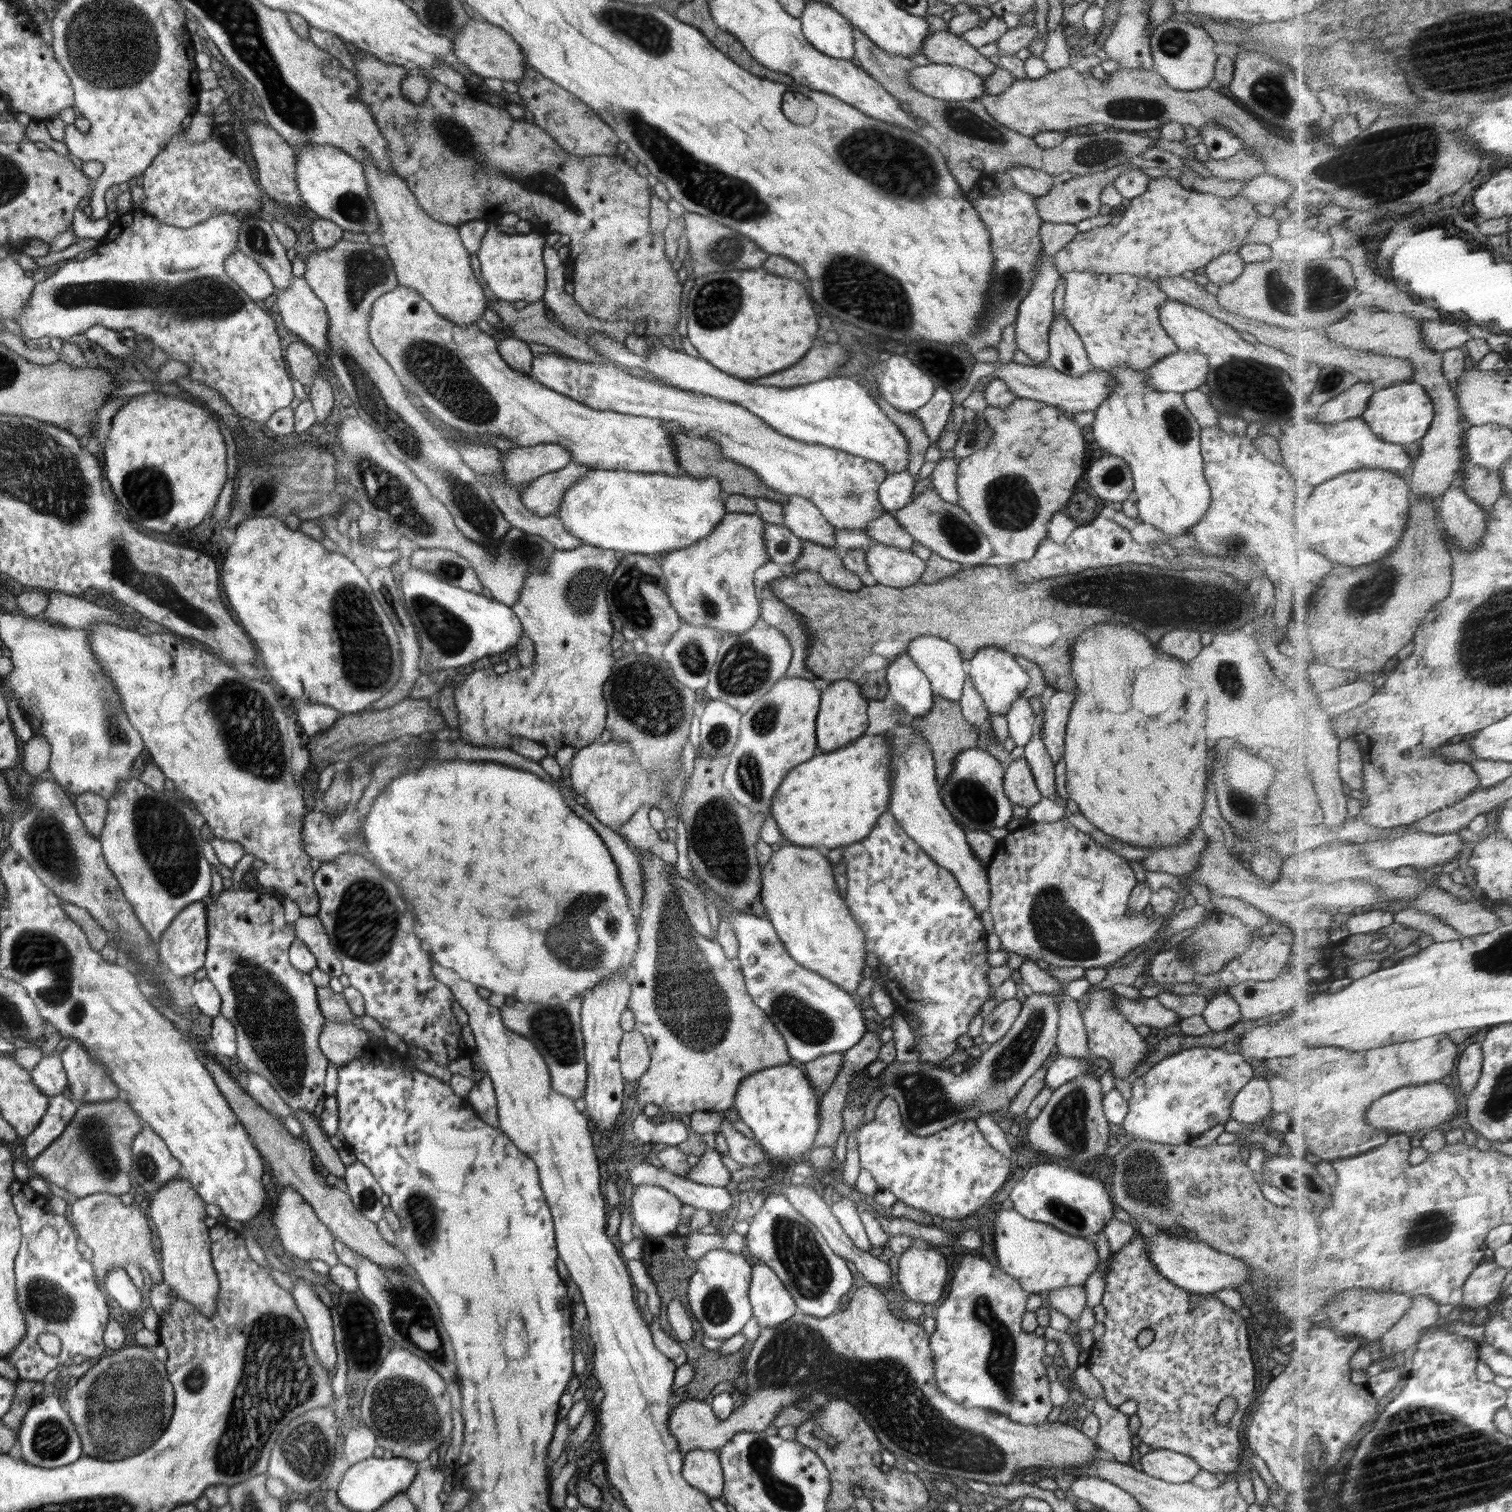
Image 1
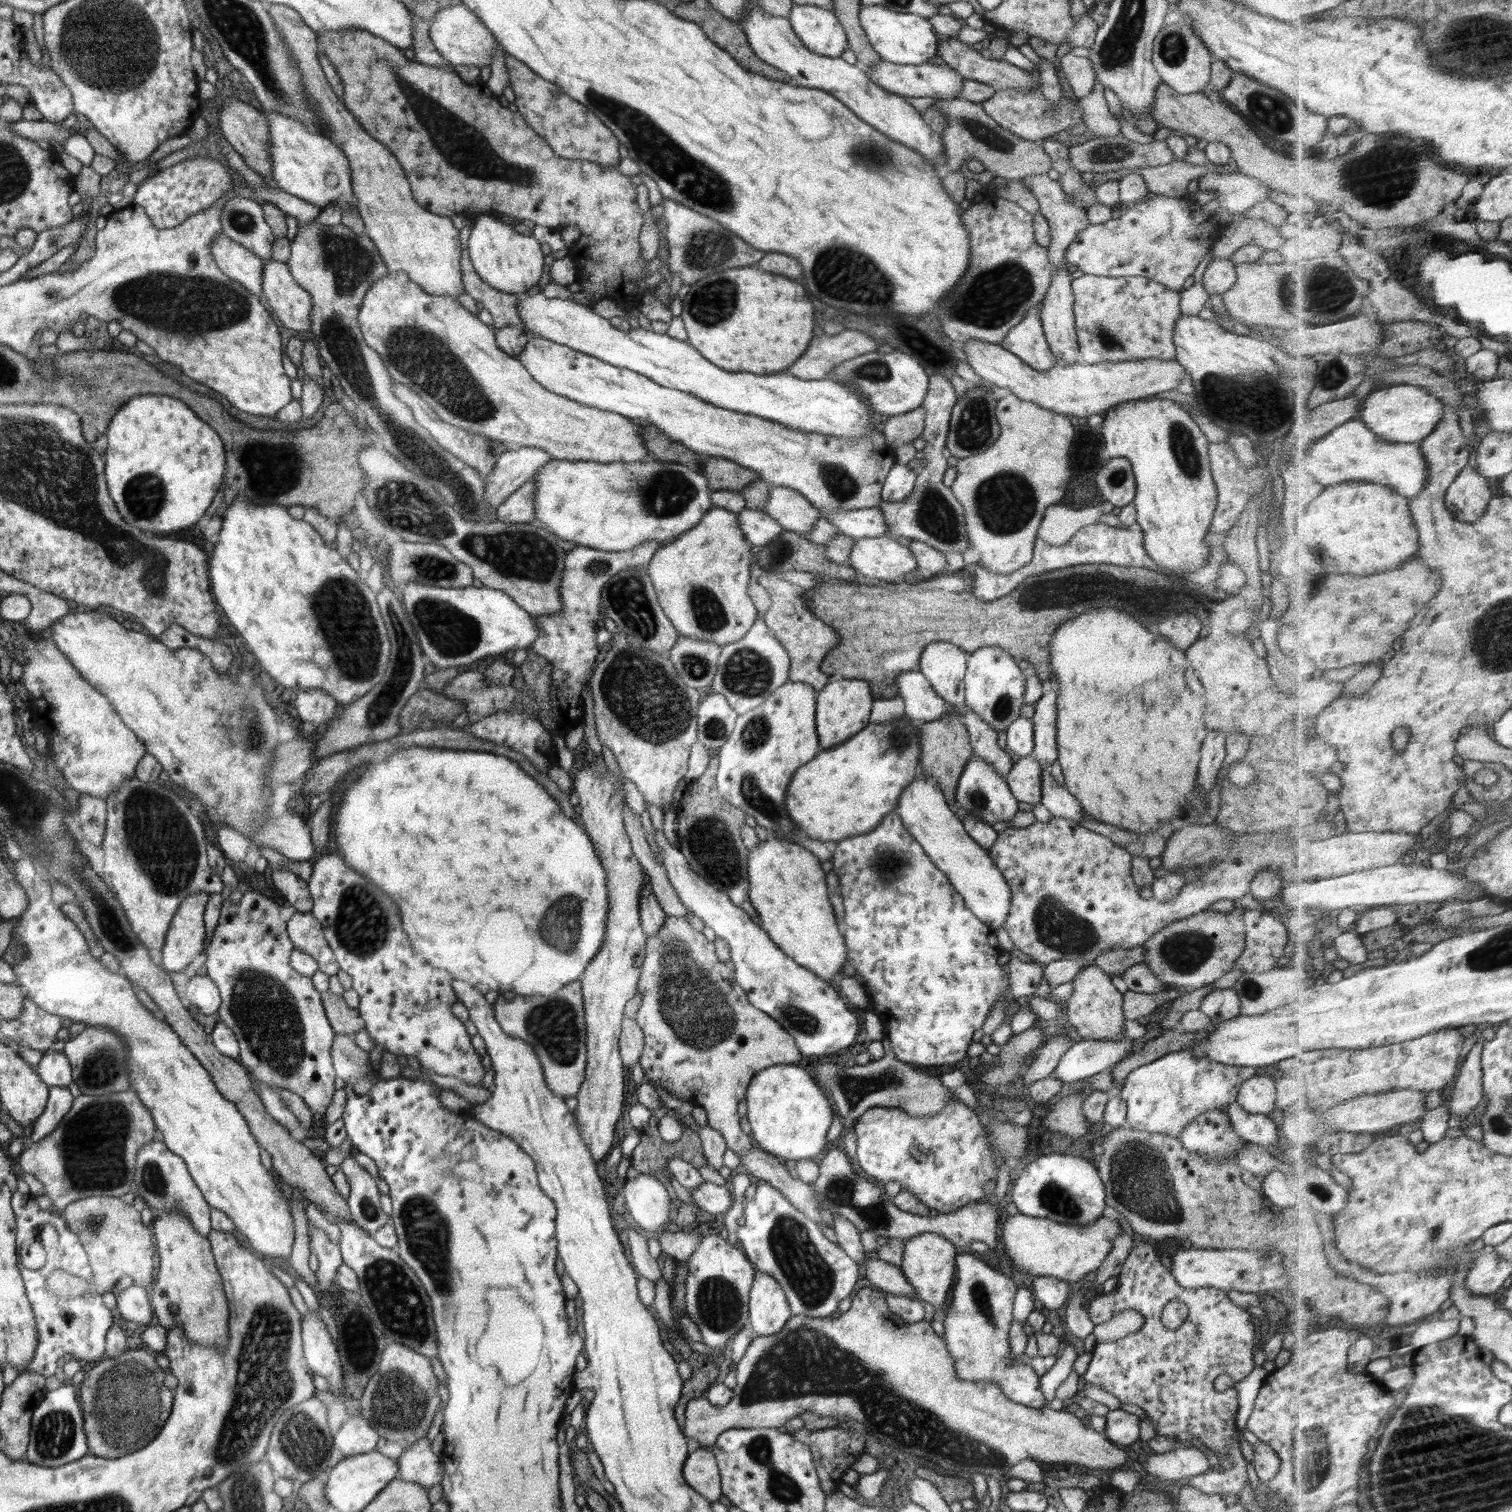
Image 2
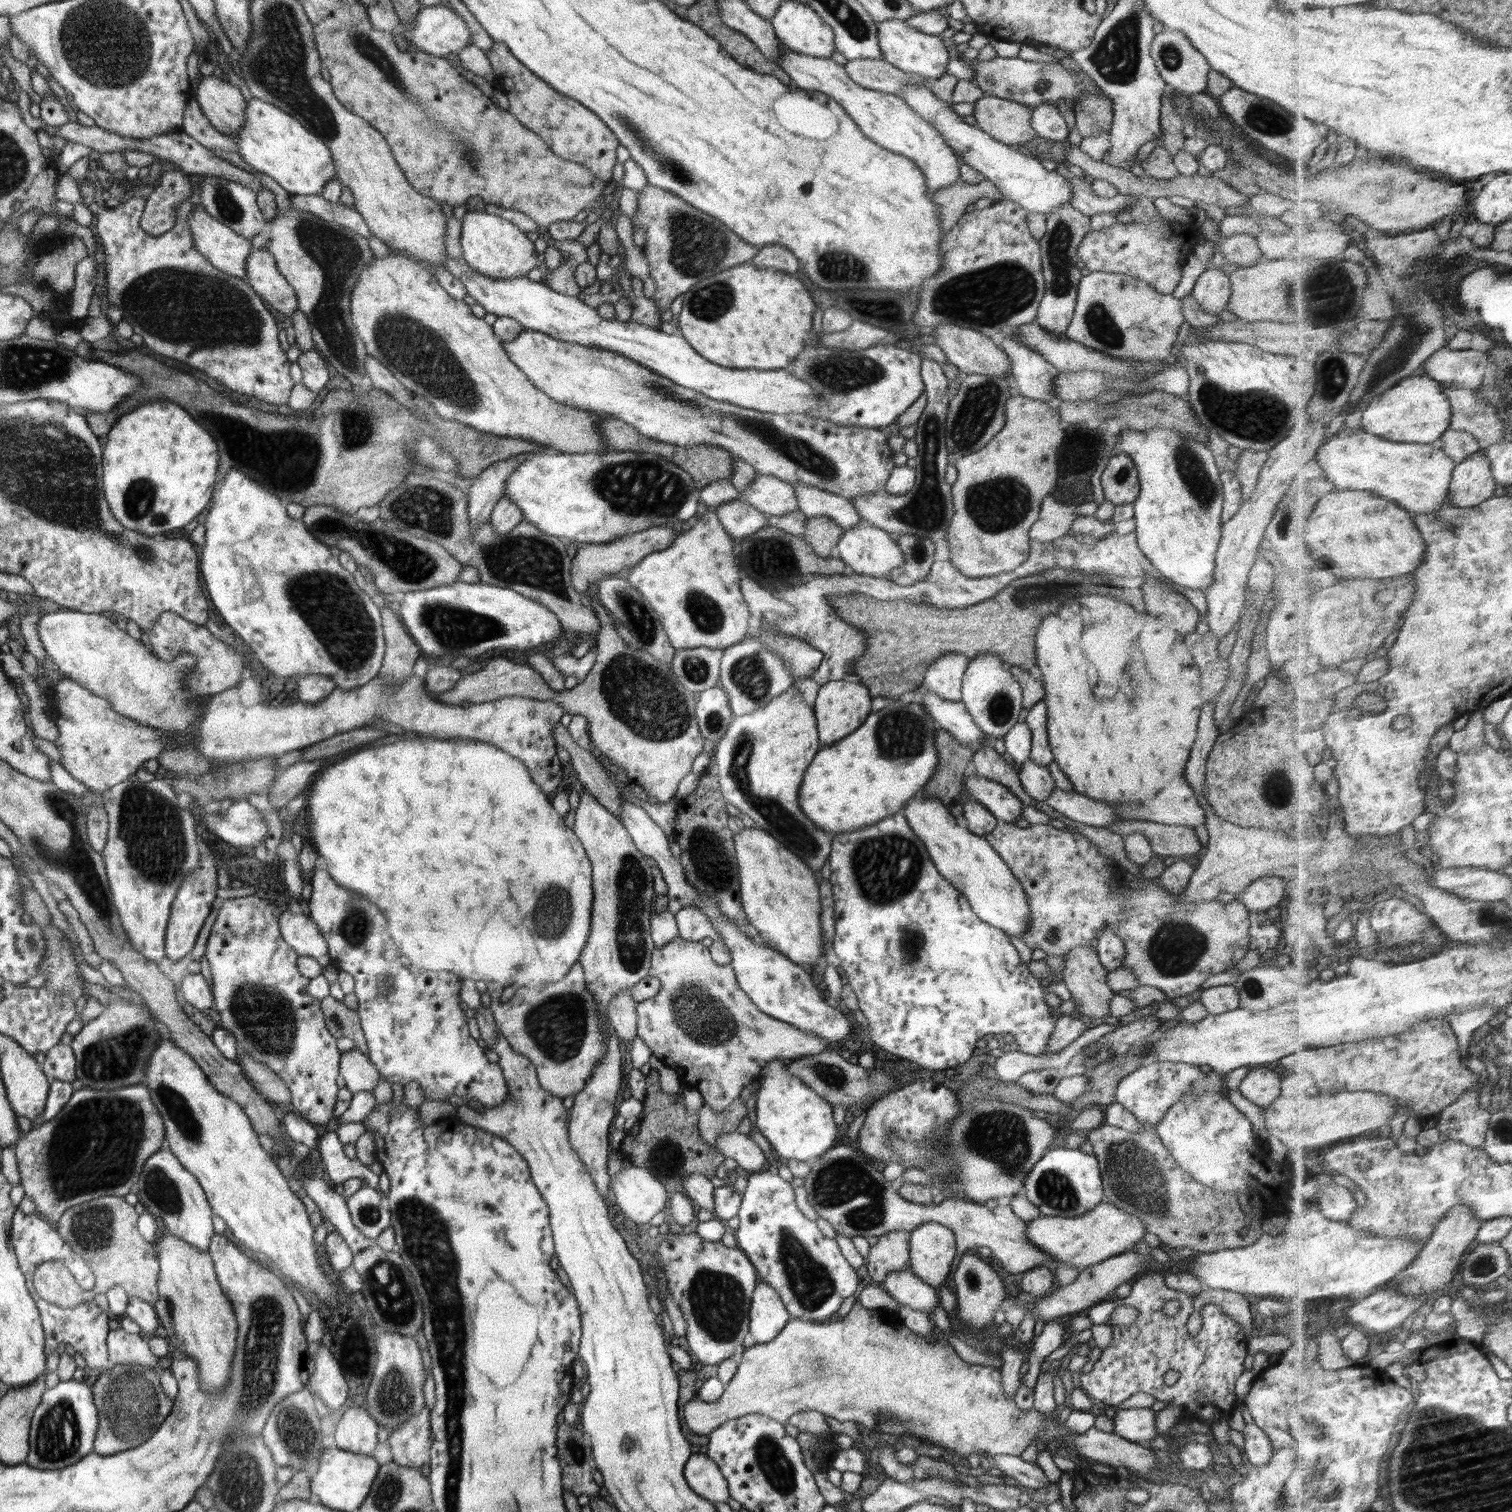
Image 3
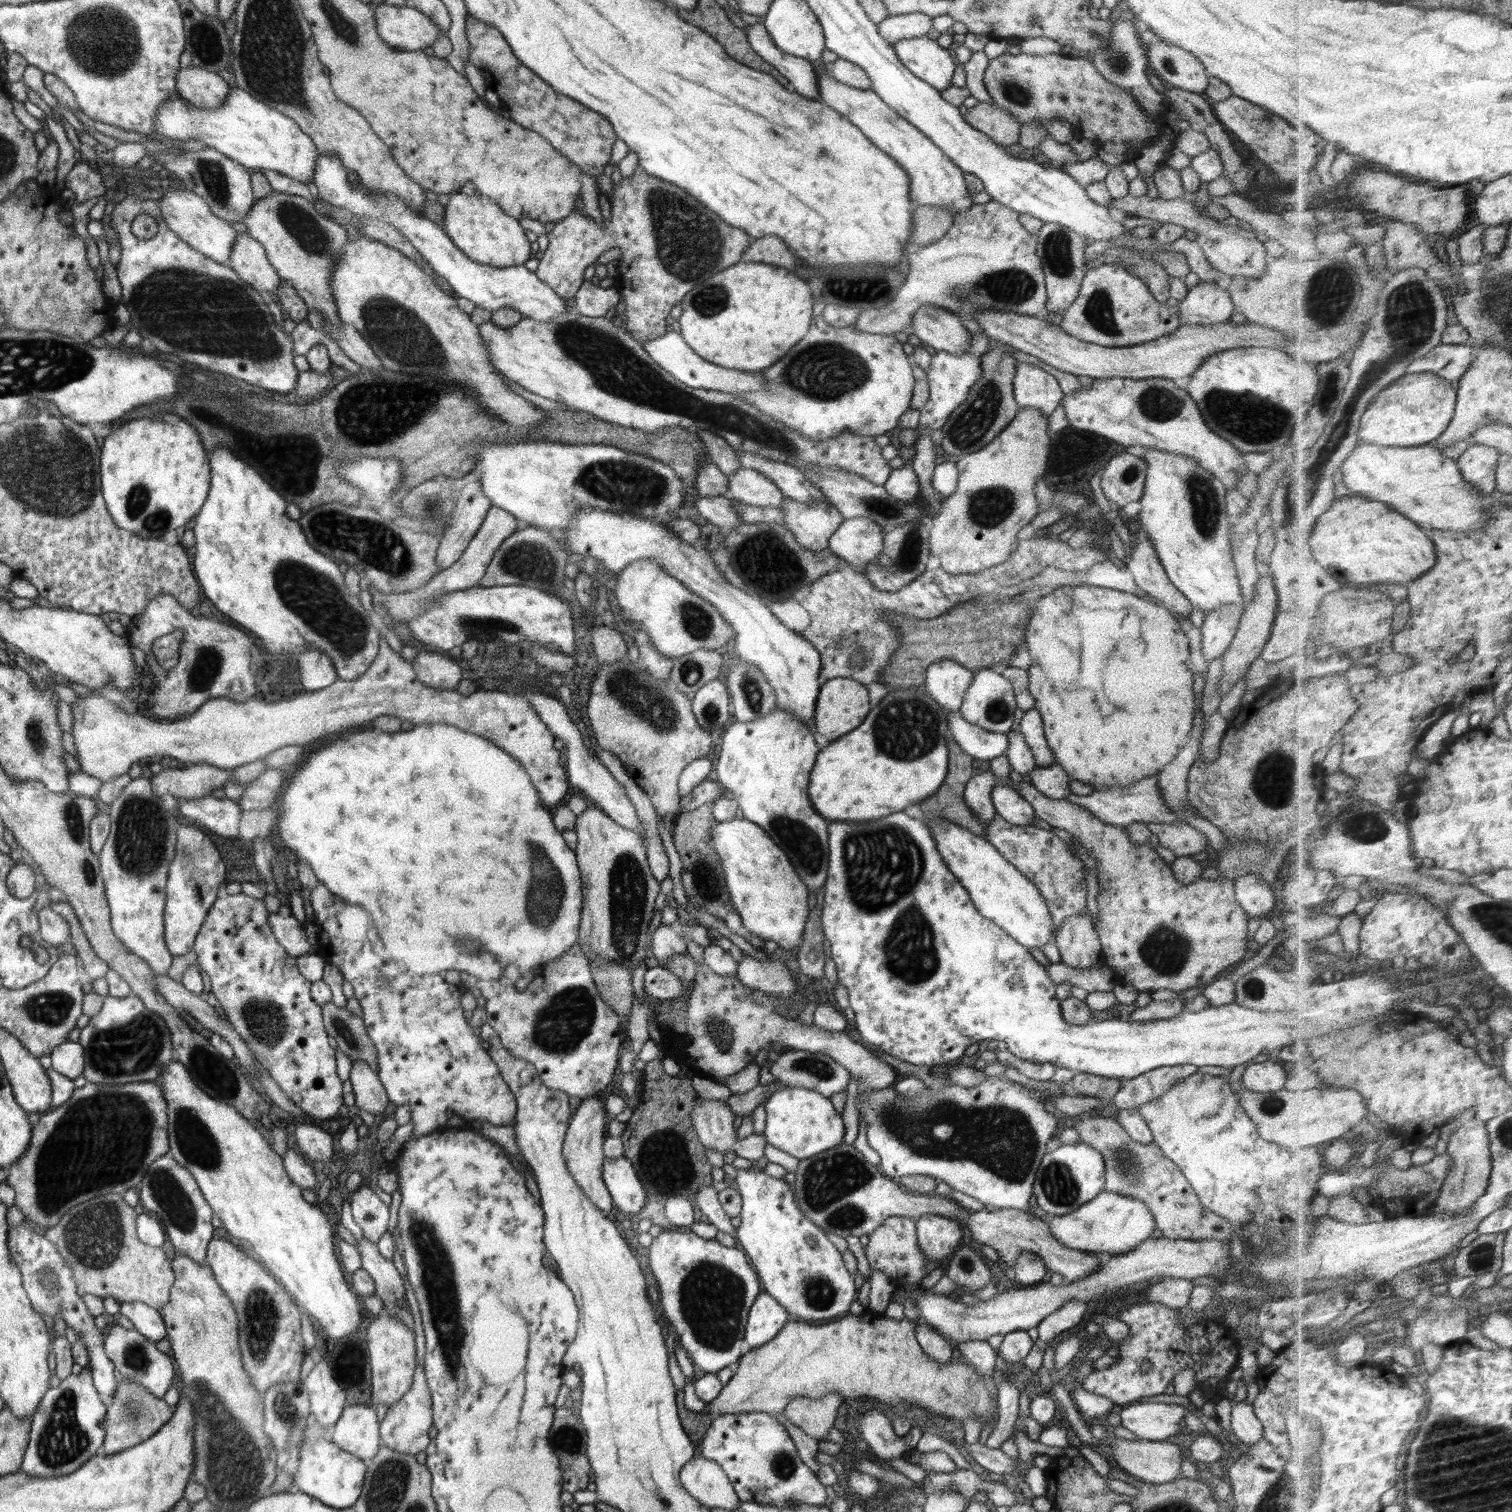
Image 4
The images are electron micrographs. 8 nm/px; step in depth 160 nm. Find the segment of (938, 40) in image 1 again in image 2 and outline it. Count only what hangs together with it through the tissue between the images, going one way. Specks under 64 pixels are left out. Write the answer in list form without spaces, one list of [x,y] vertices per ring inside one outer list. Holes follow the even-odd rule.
[[[956,38],[939,41],[937,44],[937,55],[954,70],[957,70],[963,78],[978,81],[991,86],[994,90],[1002,89],[1038,89],[1041,86],[1038,70],[1022,70],[1003,59],[988,59],[981,53],[972,49],[970,45],[960,42]]]

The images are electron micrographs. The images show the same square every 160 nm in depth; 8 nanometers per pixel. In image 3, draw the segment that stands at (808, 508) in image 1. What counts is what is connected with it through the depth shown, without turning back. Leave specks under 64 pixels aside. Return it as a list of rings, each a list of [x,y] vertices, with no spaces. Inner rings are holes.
[[[757,473],[745,491],[740,492],[740,498],[767,516],[786,516],[799,510],[794,487],[766,474]]]

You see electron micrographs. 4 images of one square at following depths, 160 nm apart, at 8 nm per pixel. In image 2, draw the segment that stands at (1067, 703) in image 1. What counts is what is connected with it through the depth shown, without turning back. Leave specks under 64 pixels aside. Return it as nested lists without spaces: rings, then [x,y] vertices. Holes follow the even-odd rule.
[[[1042,680],[1043,693],[1034,703],[1033,722],[1034,748],[1032,756],[1047,769],[1057,761],[1056,721],[1059,686],[1054,680]]]

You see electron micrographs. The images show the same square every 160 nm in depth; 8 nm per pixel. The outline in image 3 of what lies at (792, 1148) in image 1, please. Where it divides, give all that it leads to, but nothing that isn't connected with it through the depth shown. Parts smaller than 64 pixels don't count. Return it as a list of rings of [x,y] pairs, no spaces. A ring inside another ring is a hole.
[[[772,1060],[758,1078],[756,1092],[756,1130],[759,1130],[780,1156],[781,1161],[795,1158],[810,1163],[832,1148],[838,1126],[832,1117],[833,1105],[815,1090],[788,1072],[786,1061]]]

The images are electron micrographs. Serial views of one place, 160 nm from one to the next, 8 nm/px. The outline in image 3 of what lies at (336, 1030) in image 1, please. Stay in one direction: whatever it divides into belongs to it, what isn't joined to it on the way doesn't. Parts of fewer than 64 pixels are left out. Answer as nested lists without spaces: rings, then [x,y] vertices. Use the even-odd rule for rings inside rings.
[[[356,1049],[342,1052],[339,1061],[339,1076],[345,1081],[345,1087],[350,1092],[373,1090],[380,1080],[379,1070],[367,1056]]]

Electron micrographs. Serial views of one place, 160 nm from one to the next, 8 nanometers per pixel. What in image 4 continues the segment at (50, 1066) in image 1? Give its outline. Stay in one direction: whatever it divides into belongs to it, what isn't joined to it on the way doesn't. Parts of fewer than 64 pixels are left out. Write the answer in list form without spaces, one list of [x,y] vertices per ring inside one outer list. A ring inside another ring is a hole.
[[[67,1040],[50,1052],[52,1068],[66,1078],[75,1079],[84,1070],[84,1049],[79,1042]]]

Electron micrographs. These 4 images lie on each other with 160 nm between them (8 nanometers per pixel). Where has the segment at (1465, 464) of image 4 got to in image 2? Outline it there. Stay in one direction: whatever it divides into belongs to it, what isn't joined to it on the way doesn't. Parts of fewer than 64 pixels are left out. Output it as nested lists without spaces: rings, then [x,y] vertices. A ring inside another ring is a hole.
[[[1468,465],[1467,468],[1460,473],[1460,476],[1455,480],[1455,484],[1447,494],[1447,507],[1460,520],[1464,522],[1478,522],[1487,513],[1494,498],[1494,490],[1490,488],[1490,480],[1488,476],[1484,476],[1478,469],[1478,465]]]

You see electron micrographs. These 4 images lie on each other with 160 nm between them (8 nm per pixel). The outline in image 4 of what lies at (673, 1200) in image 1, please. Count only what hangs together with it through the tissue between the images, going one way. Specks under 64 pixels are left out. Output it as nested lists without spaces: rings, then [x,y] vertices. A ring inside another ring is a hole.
[[[624,1156],[616,1159],[605,1157],[602,1165],[602,1178],[611,1194],[614,1206],[628,1214],[628,1218],[635,1218],[641,1213],[647,1201],[647,1190],[632,1162]]]

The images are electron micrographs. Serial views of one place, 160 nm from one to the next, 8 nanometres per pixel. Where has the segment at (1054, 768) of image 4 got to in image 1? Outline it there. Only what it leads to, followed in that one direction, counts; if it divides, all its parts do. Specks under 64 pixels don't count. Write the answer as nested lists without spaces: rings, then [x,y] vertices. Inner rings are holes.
[[[1023,756],[1013,759],[1003,775],[1003,780],[1004,793],[1012,801],[1012,805],[1030,809],[1043,798],[1036,787],[1029,764]]]

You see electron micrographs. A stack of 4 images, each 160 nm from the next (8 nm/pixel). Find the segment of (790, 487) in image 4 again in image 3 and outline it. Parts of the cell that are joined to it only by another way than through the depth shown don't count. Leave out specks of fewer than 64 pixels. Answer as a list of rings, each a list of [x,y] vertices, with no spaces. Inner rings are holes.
[[[801,482],[793,487],[798,497],[799,511],[807,517],[825,516],[843,530],[861,523],[857,508],[847,498]]]

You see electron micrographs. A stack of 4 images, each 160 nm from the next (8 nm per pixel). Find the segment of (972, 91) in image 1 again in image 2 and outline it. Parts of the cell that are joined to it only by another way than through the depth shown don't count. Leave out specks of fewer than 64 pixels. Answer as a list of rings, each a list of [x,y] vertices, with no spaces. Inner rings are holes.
[[[881,59],[875,62],[872,68],[867,70],[866,74],[872,79],[872,82],[878,86],[884,87],[888,92],[899,95],[902,98],[934,98],[941,99],[945,102],[953,102],[958,98],[958,93],[963,85],[963,76],[952,67],[938,66],[928,63],[911,65],[911,64],[894,64],[887,60]]]

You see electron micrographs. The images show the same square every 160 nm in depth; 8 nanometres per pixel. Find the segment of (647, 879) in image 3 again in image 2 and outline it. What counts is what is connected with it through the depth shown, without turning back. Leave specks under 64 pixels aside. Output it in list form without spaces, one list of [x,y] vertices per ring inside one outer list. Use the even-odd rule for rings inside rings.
[[[586,765],[573,780],[573,785],[580,797],[579,818],[582,818],[580,826],[586,831],[586,836],[590,838],[594,852],[600,859],[605,873],[607,874],[607,889],[609,901],[608,919],[606,919],[606,932],[603,945],[599,953],[587,966],[582,977],[581,993],[583,994],[583,1007],[585,1010],[585,1029],[587,1040],[587,1063],[584,1082],[580,1085],[577,1100],[578,1106],[574,1110],[576,1128],[583,1138],[584,1144],[588,1147],[592,1158],[596,1164],[608,1154],[613,1148],[614,1131],[620,1126],[622,1108],[624,1108],[624,1066],[619,1052],[619,1036],[621,1035],[621,1024],[626,1008],[626,1003],[636,994],[638,979],[640,978],[641,966],[644,962],[646,939],[640,921],[640,893],[641,888],[646,887],[647,877],[643,871],[639,860],[634,857],[631,843],[626,834],[624,822],[622,822],[622,809],[624,809],[624,788],[620,784],[620,779],[616,778],[612,771],[606,769],[606,774],[598,774],[596,769]]]

